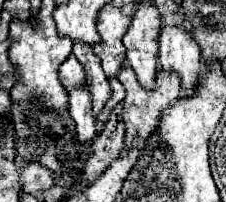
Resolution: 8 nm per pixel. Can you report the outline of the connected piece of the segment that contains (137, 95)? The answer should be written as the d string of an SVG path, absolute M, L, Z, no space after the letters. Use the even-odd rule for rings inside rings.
M125 63L123 69L117 73L117 79L123 83L125 87L125 99L123 99L123 123L125 123L125 145L131 145L133 141L145 141L153 129L157 129L159 125L159 117L161 117L161 111L169 105L175 103L175 99L179 97L179 91L181 91L181 85L179 85L179 77L177 73L173 71L163 71L159 69L157 71L157 85L147 91L147 89L141 89L133 69L129 69L129 65Z

